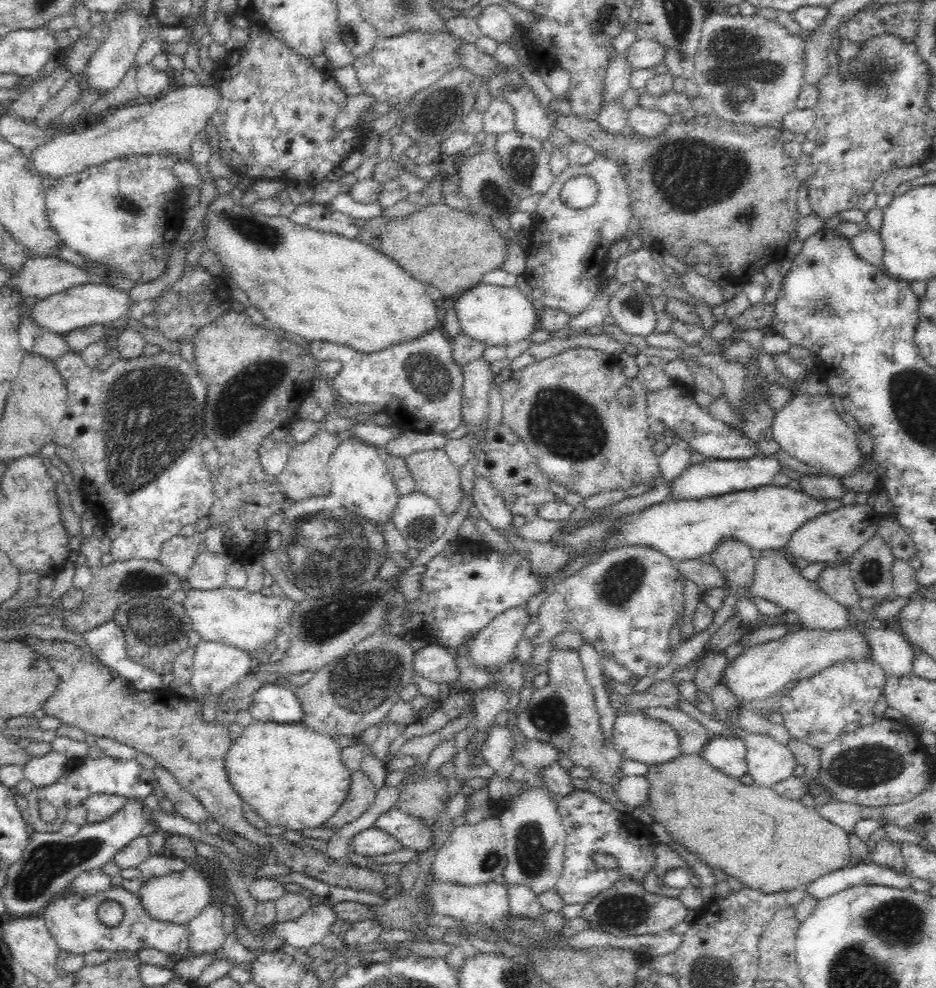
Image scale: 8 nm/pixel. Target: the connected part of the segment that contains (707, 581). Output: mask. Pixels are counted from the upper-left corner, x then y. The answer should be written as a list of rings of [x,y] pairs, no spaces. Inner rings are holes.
[[[698,558],[675,561],[673,565],[681,574],[682,579],[693,580],[702,591],[707,588],[724,588],[726,586],[726,577],[718,571],[718,567],[713,563],[705,564]]]

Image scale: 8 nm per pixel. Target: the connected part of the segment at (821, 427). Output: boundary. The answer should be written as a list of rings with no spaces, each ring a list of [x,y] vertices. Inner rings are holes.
[[[828,394],[793,395],[786,406],[776,414],[771,434],[780,448],[800,462],[820,468],[828,475],[848,476],[861,464],[866,464],[860,454],[857,434],[842,420]]]

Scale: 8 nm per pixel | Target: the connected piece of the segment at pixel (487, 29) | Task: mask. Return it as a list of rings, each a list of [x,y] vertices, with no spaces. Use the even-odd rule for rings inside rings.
[[[491,4],[483,8],[476,20],[483,35],[500,44],[509,40],[516,32],[518,26],[515,26],[512,19],[502,5]]]

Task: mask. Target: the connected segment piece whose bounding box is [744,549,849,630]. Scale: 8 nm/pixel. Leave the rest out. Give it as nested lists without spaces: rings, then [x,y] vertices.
[[[766,549],[761,552],[759,559],[755,561],[755,574],[750,586],[750,594],[744,597],[751,600],[754,597],[766,598],[779,606],[781,612],[795,612],[804,629],[842,630],[849,624],[848,608],[820,590],[815,581],[806,579],[796,571],[778,549]]]

